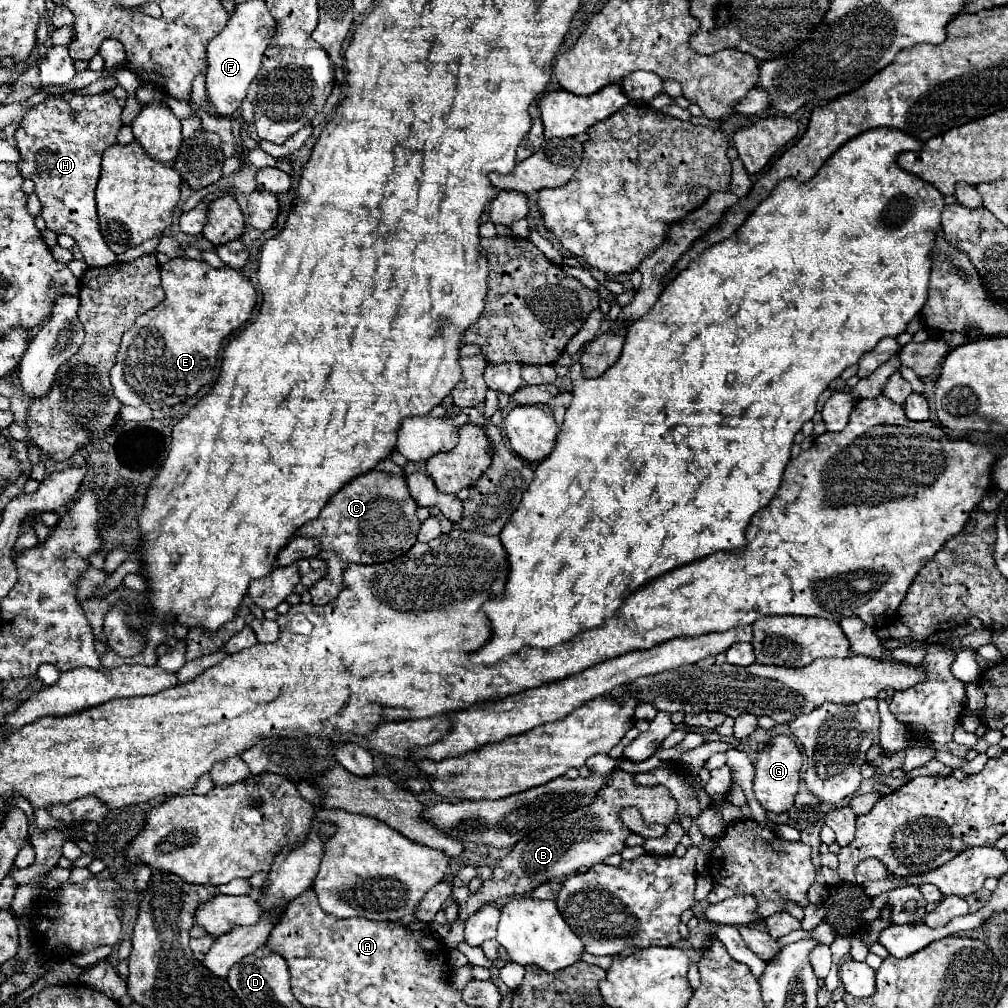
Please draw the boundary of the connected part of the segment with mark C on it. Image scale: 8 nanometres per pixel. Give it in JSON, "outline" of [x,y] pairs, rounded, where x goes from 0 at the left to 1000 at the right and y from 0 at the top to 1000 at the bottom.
{"outline":[[[369,465],[343,479],[312,517],[306,517],[292,529],[292,533],[312,533],[319,541],[317,553],[323,559],[323,570],[308,582],[310,598],[327,598],[337,588],[339,564],[343,559],[381,559],[389,551],[405,547],[413,539],[417,525],[413,505],[415,501],[399,471]]]}

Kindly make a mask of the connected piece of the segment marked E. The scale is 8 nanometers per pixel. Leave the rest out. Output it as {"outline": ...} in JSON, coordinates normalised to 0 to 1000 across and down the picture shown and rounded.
{"outline":[[[173,255],[159,263],[159,277],[165,289],[165,297],[139,313],[123,330],[115,360],[109,368],[113,392],[121,398],[121,402],[147,402],[149,406],[161,406],[167,402],[183,400],[187,394],[194,392],[198,384],[208,380],[212,374],[218,340],[248,316],[254,303],[254,287],[240,271],[228,265],[212,267],[202,259]]]}

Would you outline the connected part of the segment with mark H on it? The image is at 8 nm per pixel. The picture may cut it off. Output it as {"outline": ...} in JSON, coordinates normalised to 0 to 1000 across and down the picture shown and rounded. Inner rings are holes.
{"outline":[[[99,92],[99,94],[73,94],[69,100],[63,100],[62,96],[46,98],[38,106],[32,106],[24,118],[20,120],[20,126],[16,130],[16,144],[20,150],[18,168],[22,176],[34,180],[34,191],[38,193],[42,201],[42,217],[46,219],[46,225],[54,229],[56,233],[69,233],[75,243],[79,245],[83,259],[87,265],[107,265],[115,261],[115,253],[107,247],[105,239],[99,233],[97,227],[97,215],[95,215],[95,199],[93,199],[93,188],[99,176],[99,160],[105,146],[115,142],[115,134],[121,126],[119,120],[121,106],[115,102],[113,96]],[[77,112],[73,118],[71,114]]]}

